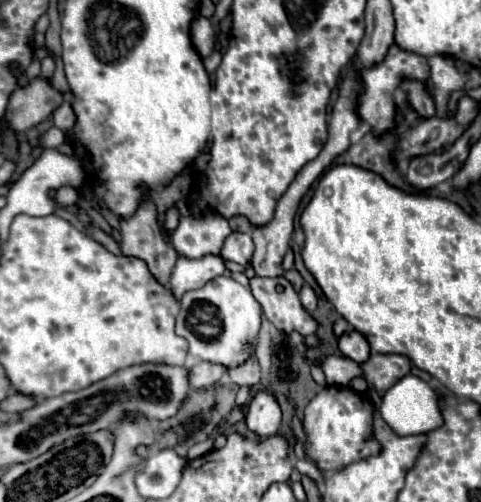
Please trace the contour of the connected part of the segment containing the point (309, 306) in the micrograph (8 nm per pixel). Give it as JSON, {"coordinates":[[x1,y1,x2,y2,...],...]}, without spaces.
{"coordinates":[[304,286,300,290,300,302,302,302,306,312,314,312,316,310,316,294,314,294,314,290,310,286]]}

